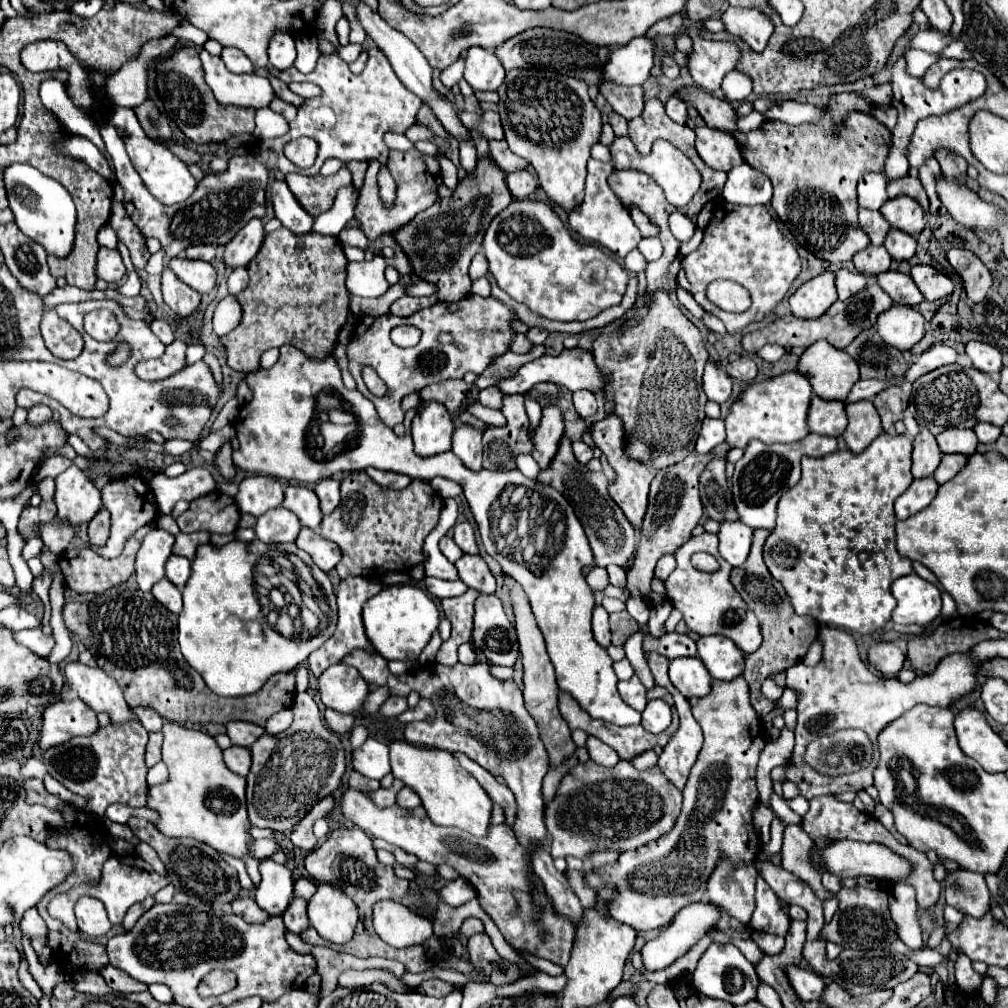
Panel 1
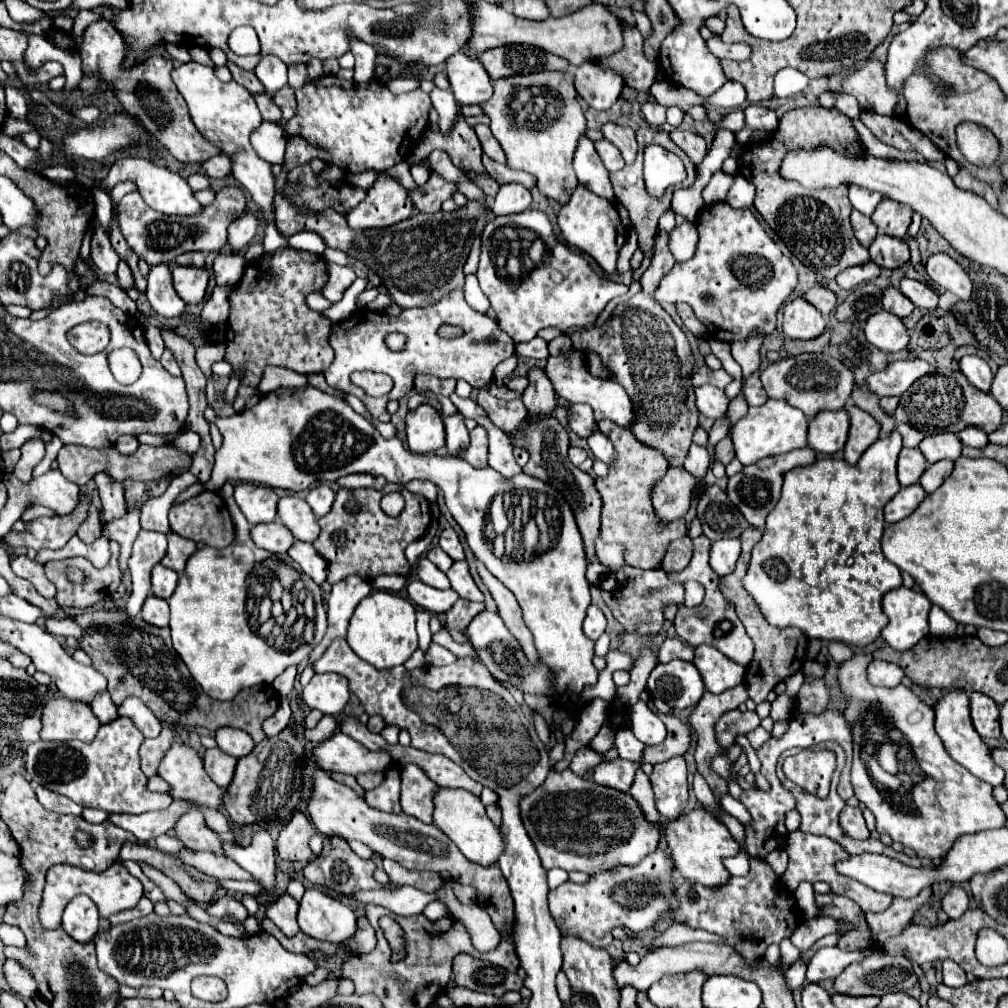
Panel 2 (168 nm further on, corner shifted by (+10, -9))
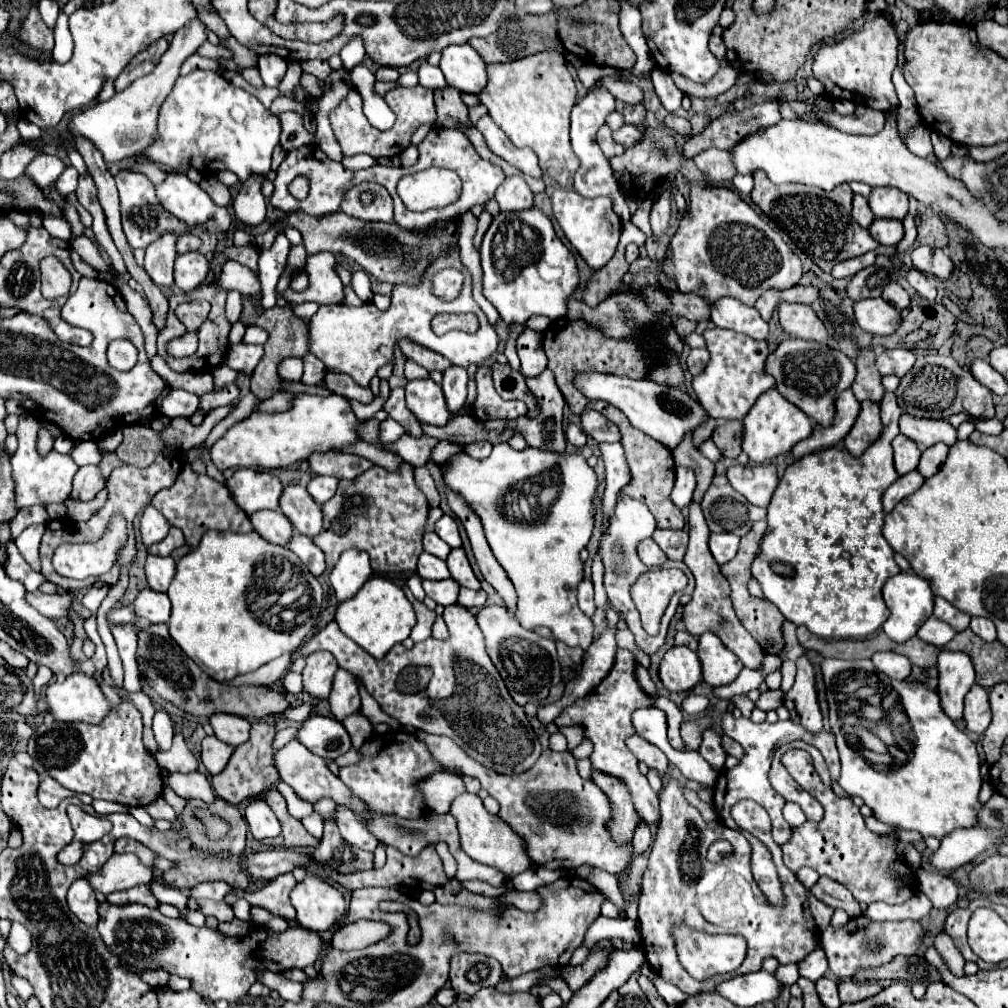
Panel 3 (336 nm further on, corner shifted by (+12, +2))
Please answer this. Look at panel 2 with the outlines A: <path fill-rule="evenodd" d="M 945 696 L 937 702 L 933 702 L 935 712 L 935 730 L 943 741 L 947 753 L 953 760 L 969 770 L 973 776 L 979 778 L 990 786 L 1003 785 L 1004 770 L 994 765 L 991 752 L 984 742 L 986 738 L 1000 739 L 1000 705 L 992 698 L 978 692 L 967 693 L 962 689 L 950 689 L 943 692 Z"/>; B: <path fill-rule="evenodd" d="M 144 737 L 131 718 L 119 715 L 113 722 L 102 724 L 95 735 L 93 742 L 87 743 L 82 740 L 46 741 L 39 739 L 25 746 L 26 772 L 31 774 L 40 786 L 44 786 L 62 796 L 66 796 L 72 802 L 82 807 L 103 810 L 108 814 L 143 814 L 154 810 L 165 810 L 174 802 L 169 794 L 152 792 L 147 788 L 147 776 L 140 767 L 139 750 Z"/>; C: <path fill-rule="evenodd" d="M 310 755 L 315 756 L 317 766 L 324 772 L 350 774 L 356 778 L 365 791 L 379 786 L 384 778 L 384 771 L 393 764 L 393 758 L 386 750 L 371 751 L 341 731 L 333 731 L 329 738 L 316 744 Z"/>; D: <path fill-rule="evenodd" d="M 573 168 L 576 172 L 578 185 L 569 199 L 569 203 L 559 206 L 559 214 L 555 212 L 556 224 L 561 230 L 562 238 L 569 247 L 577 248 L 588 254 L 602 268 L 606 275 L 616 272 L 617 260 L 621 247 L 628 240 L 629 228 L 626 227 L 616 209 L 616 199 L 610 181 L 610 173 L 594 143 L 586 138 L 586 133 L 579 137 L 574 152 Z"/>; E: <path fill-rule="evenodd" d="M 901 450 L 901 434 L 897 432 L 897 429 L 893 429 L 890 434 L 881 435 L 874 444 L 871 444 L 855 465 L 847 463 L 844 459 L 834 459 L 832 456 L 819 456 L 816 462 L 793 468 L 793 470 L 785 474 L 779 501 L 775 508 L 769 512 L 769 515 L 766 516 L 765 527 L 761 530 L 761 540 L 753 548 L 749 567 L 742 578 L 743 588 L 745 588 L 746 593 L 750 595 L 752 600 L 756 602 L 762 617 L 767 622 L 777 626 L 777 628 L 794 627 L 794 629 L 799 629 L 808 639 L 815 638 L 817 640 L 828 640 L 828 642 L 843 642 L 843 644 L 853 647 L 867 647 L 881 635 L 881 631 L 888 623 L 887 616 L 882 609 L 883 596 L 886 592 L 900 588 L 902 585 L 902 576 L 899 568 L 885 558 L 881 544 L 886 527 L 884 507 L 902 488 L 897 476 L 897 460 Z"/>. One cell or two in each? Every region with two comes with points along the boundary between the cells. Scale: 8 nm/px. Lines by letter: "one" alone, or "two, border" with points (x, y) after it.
A: two, border (969, 694), (970, 720), (983, 741)
B: one
C: two, border (383, 772), (367, 771), (357, 773), (354, 776)
D: two, border (578, 185), (582, 185), (586, 189), (614, 203)
E: one

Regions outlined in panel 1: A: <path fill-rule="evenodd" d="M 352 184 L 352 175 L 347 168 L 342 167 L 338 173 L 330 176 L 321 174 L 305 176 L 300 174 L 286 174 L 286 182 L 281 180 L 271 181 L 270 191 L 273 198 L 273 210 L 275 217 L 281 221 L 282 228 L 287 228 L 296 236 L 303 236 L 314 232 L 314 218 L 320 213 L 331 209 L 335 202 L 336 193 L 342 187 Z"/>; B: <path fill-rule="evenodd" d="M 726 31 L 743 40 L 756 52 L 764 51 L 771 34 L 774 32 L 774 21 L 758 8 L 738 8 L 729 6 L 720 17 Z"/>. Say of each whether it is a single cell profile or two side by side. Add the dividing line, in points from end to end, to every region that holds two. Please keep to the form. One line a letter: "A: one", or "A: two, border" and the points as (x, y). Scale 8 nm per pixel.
A: two, border (286, 181), (286, 185), (291, 193), (313, 218)
B: one

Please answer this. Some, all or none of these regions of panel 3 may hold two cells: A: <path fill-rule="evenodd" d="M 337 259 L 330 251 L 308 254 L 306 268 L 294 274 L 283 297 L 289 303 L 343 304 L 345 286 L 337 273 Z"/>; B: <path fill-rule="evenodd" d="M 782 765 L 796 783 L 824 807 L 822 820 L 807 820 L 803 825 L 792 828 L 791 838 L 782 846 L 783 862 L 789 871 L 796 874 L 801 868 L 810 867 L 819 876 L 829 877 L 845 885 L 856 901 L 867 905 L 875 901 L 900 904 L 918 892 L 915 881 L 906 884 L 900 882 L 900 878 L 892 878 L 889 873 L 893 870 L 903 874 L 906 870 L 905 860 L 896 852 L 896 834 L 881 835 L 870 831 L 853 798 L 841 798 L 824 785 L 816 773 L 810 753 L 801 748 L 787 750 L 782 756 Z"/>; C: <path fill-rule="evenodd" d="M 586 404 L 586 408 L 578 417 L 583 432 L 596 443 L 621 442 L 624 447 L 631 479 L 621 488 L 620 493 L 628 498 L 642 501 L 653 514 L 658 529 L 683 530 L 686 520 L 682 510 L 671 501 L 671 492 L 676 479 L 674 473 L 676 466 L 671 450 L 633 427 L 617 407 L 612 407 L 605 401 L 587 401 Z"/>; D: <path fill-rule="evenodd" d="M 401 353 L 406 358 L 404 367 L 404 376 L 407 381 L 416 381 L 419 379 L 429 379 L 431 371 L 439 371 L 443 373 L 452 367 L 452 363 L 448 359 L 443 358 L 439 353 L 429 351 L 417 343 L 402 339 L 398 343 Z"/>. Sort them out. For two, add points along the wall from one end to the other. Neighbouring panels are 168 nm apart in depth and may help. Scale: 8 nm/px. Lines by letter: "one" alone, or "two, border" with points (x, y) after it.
A: two, border (304, 270), (308, 278), (307, 287), (302, 291), (289, 288)
B: one
C: two, border (587, 405), (599, 410), (616, 426), (620, 434), (620, 441)
D: two, border (406, 360), (410, 359), (430, 371)

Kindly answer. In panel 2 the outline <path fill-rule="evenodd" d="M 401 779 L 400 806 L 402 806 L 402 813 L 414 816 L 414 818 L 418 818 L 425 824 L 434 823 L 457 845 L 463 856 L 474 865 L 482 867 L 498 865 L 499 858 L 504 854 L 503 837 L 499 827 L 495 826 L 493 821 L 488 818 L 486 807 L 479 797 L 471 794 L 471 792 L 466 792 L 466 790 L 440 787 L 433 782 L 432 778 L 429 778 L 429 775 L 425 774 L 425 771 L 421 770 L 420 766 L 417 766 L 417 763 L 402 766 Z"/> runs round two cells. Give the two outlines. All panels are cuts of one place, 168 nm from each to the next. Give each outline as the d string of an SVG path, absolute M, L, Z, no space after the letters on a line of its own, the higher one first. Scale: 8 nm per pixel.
M417 763L405 764L401 773L400 806L402 813L425 824L434 823L434 797L440 786Z
M440 787L436 792L436 797L434 797L433 818L435 826L438 826L457 845L463 856L471 863L482 867L498 865L499 858L504 854L503 837L499 827L495 826L493 821L488 818L486 807L479 797L471 794L471 792L466 792L466 790Z

